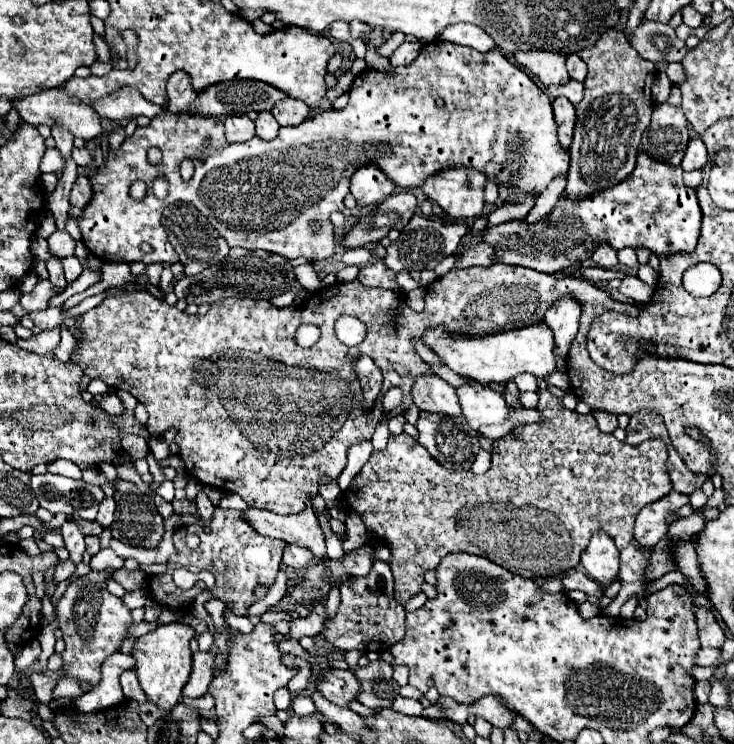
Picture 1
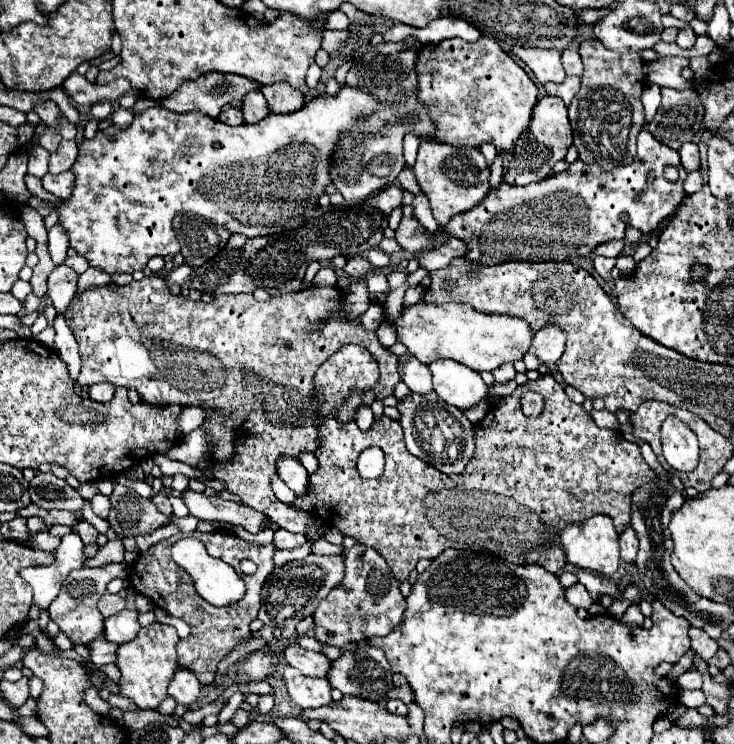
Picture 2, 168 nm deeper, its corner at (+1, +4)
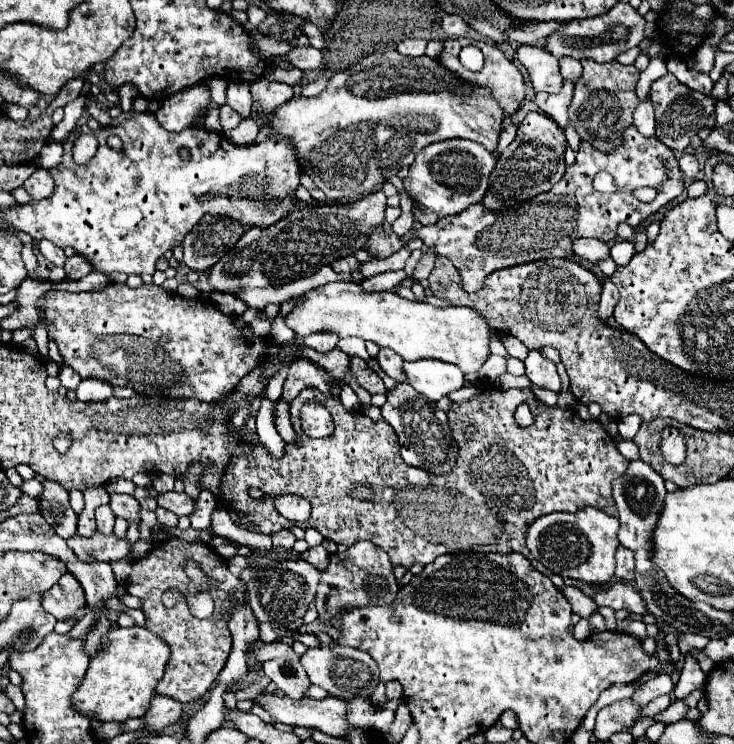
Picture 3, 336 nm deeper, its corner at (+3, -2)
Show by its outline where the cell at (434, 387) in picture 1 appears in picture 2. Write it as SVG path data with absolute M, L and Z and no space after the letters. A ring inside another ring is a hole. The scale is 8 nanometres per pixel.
M411 355L399 357L399 375L413 393L425 395L425 393L433 391L429 367Z

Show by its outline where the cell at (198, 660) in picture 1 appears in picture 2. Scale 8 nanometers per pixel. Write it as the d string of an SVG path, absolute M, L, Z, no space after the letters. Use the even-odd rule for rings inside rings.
M181 667L175 673L175 677L173 677L173 681L171 681L171 685L169 685L167 691L169 691L171 697L177 699L177 703L191 705L191 703L197 701L199 693L201 693L201 683L197 681L195 673L191 673L189 669Z

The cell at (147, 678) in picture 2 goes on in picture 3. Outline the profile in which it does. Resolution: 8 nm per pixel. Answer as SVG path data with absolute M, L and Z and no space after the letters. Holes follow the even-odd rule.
M113 627L101 639L101 651L89 661L87 673L71 697L73 707L99 721L127 721L131 717L143 717L153 697L153 687L161 681L165 665L169 661L169 647L151 631L143 627Z

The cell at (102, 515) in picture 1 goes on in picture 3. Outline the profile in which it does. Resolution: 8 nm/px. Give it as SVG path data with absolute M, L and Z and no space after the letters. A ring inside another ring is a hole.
M101 505L97 507L95 511L95 521L97 521L97 529L105 535L109 535L113 531L113 525L115 525L115 515L111 511L109 505Z

